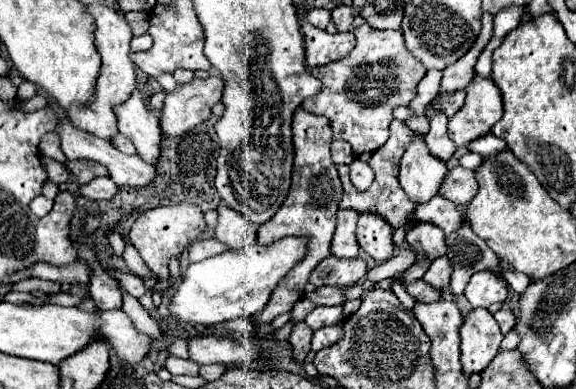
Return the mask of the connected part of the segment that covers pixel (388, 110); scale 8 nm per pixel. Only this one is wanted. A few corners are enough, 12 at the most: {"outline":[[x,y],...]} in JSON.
{"outline":[[361,25],[347,57],[309,69],[303,109],[361,155],[427,69],[401,31]]}

